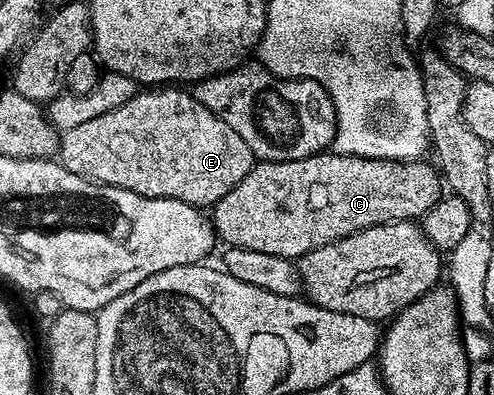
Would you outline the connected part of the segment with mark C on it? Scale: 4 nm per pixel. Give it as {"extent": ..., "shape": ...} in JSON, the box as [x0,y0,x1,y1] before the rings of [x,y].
{"extent":[211,152,443,260],"shape":[[[318,152],[307,156],[303,160],[287,160],[286,162],[263,162],[258,161],[249,172],[222,199],[211,206],[211,221],[218,239],[221,238],[229,246],[242,246],[251,248],[255,252],[267,252],[280,258],[296,260],[311,252],[315,248],[323,248],[323,244],[331,244],[340,238],[346,238],[357,234],[360,230],[375,228],[379,224],[391,224],[392,222],[408,222],[424,218],[426,212],[437,205],[443,197],[443,178],[436,165],[428,166],[425,160],[410,160],[408,162],[396,162],[395,160],[383,160],[382,158],[360,158],[359,156],[347,156],[332,152]]]}

